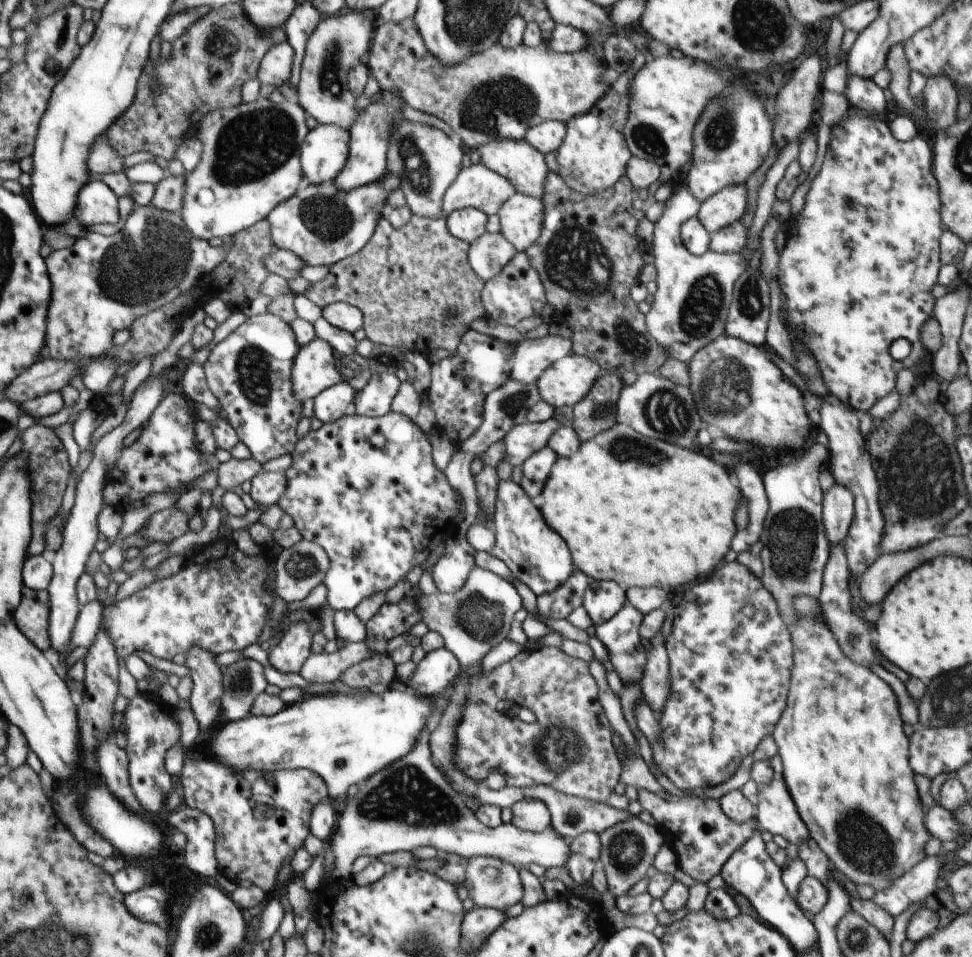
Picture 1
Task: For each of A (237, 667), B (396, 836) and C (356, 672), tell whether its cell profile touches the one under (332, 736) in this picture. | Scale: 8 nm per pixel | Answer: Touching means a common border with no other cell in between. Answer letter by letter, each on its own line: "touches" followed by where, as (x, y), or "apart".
A: touches (240, 718)
B: touches (395, 759)
C: touches (381, 693)

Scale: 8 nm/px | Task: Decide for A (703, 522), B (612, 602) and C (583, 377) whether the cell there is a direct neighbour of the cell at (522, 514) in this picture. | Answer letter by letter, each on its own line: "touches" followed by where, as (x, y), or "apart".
A: touches (559, 535)
B: apart
C: apart

